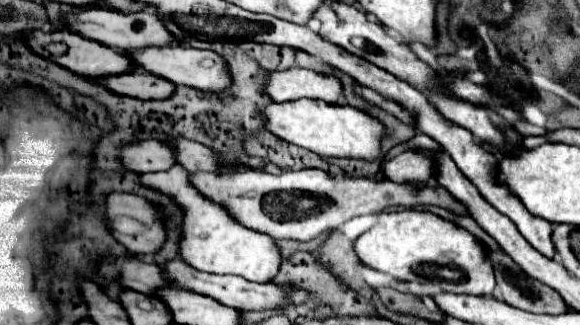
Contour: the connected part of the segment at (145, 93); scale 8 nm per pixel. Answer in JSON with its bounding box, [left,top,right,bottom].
[98,71,176,99]

